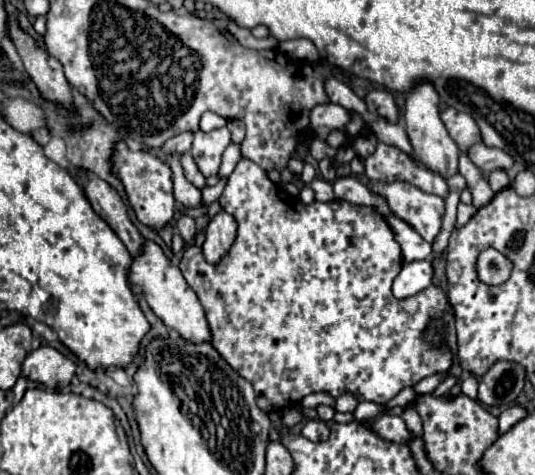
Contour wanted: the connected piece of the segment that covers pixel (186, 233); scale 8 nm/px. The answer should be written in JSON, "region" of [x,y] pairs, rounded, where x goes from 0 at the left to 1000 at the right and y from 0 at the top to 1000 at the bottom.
{"region":[[[342,448],[342,453],[331,461],[331,478],[335,478],[338,499],[342,499],[346,512],[353,516],[353,512],[361,507],[361,499],[364,499],[364,465],[361,465],[361,457],[353,457],[353,453]]]}

